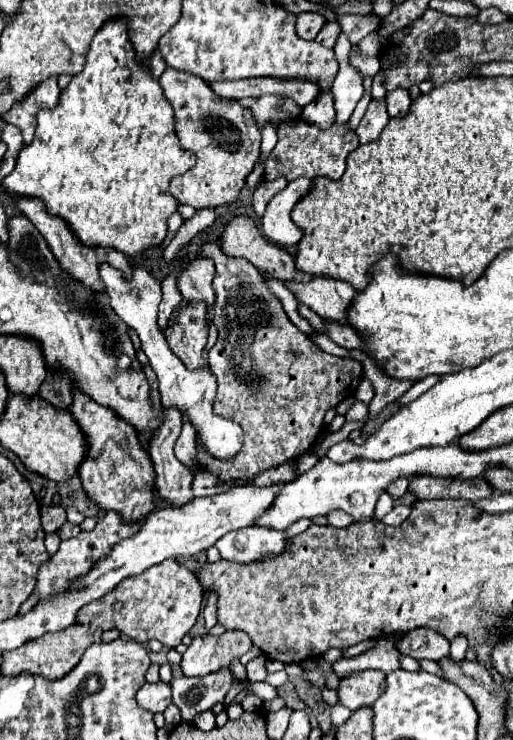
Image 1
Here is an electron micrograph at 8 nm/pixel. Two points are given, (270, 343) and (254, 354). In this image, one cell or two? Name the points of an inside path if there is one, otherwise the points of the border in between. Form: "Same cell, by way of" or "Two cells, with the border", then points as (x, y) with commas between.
Same cell, by way of (260, 345)

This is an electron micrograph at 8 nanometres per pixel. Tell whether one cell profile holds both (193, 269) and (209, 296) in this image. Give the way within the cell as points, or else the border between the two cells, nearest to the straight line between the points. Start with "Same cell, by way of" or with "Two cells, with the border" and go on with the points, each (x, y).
Same cell, by way of (199, 282)

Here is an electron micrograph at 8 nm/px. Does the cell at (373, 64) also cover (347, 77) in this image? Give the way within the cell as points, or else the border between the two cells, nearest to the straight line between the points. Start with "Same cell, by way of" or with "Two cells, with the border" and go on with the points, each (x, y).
Two cells, with the border (353, 47), (349, 59), (351, 60), (353, 67), (359, 69), (359, 71), (363, 74), (364, 78)

